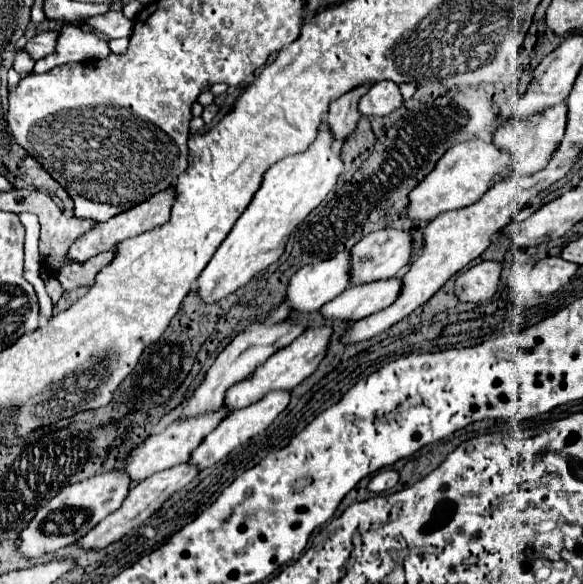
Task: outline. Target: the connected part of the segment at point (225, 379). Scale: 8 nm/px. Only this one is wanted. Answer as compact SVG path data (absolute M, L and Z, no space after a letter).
M290 319L278 321L278 323L262 323L262 321L254 321L250 323L242 333L238 333L228 345L226 349L216 357L216 361L212 363L212 367L208 369L204 381L196 387L194 395L186 401L180 417L194 417L212 409L218 409L224 403L224 395L228 391L228 387L232 387L238 381L244 381L246 377L250 377L258 365L262 365L270 355L274 355L276 351L284 349L286 345L290 345L296 337L300 337L306 331L306 325L302 323L294 323Z

